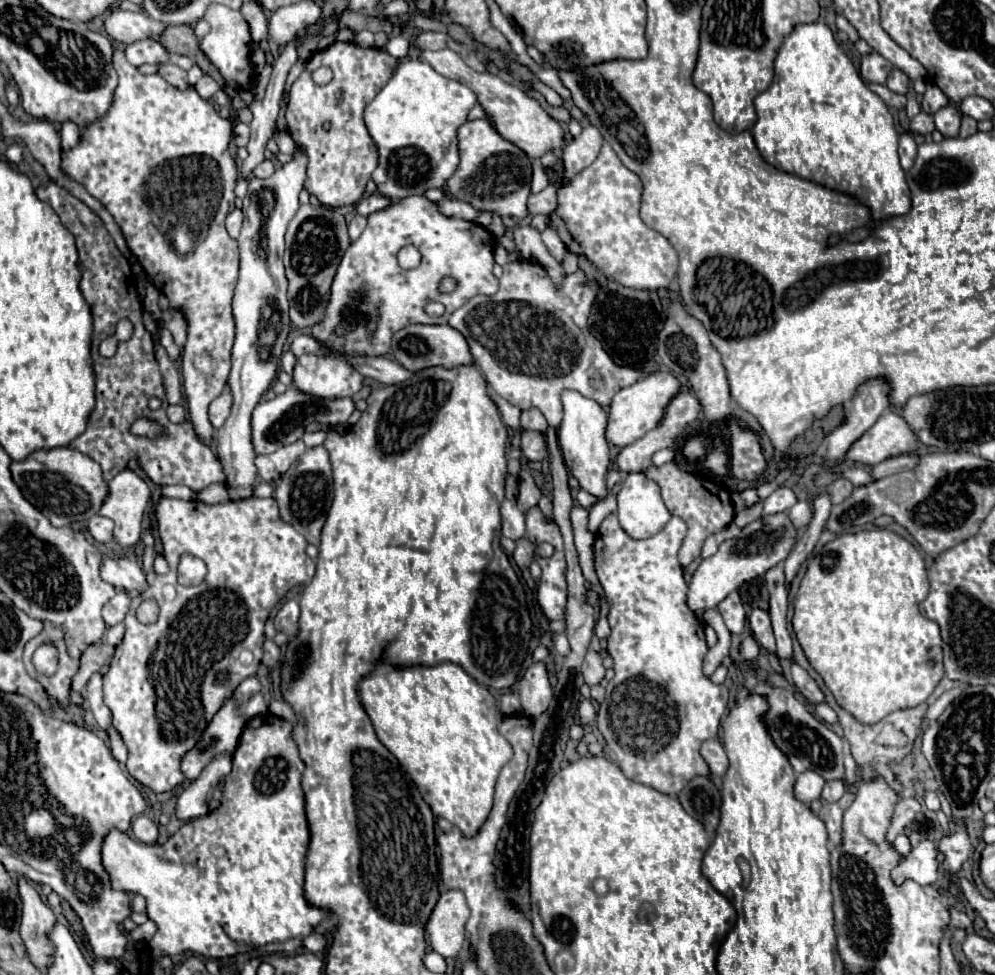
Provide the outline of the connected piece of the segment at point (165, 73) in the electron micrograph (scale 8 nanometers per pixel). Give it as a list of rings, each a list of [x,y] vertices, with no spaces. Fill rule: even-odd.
[[[165,63],[165,65],[159,65],[159,71],[157,75],[161,75],[167,83],[175,85],[177,89],[187,89],[187,73],[183,69],[179,69],[177,65],[173,63]]]

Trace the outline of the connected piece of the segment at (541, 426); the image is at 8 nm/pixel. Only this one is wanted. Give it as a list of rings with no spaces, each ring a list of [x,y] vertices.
[[[529,409],[521,413],[521,427],[525,431],[539,431],[545,433],[547,431],[547,421],[543,417],[543,413],[539,409]]]

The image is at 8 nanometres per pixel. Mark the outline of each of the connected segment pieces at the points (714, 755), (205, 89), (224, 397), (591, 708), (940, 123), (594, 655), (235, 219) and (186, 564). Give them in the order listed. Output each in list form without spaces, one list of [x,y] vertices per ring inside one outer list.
[[[707,739],[707,741],[703,741],[699,753],[705,759],[705,763],[709,765],[711,773],[717,777],[723,777],[723,773],[727,769],[727,755],[725,755],[723,745],[717,739]]]
[[[203,75],[203,77],[197,81],[195,91],[197,91],[203,99],[211,99],[211,97],[213,97],[213,93],[217,91],[217,83],[215,83],[209,75]]]
[[[223,389],[223,393],[211,401],[209,405],[209,419],[215,429],[219,429],[231,413],[231,389]]]
[[[590,699],[582,700],[578,705],[578,714],[582,725],[591,725],[596,719],[596,708]]]
[[[947,105],[939,109],[935,115],[935,125],[943,133],[943,137],[957,137],[959,123],[961,123],[961,111],[953,105]]]
[[[589,649],[587,655],[585,655],[585,661],[583,661],[583,677],[585,677],[585,683],[589,687],[593,685],[599,685],[601,679],[605,677],[605,667],[601,665],[601,657],[595,649]]]
[[[233,209],[233,211],[227,215],[227,231],[229,231],[231,237],[237,237],[237,235],[239,235],[241,221],[243,221],[243,213],[241,213],[241,209]]]
[[[185,555],[179,561],[179,583],[181,585],[199,585],[205,579],[207,567],[203,565],[203,561]]]

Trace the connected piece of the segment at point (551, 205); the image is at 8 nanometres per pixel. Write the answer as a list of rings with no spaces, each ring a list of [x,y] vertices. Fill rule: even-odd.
[[[549,185],[547,189],[539,191],[539,193],[533,193],[527,201],[527,207],[529,207],[529,215],[551,215],[557,207],[557,187],[555,185]]]

